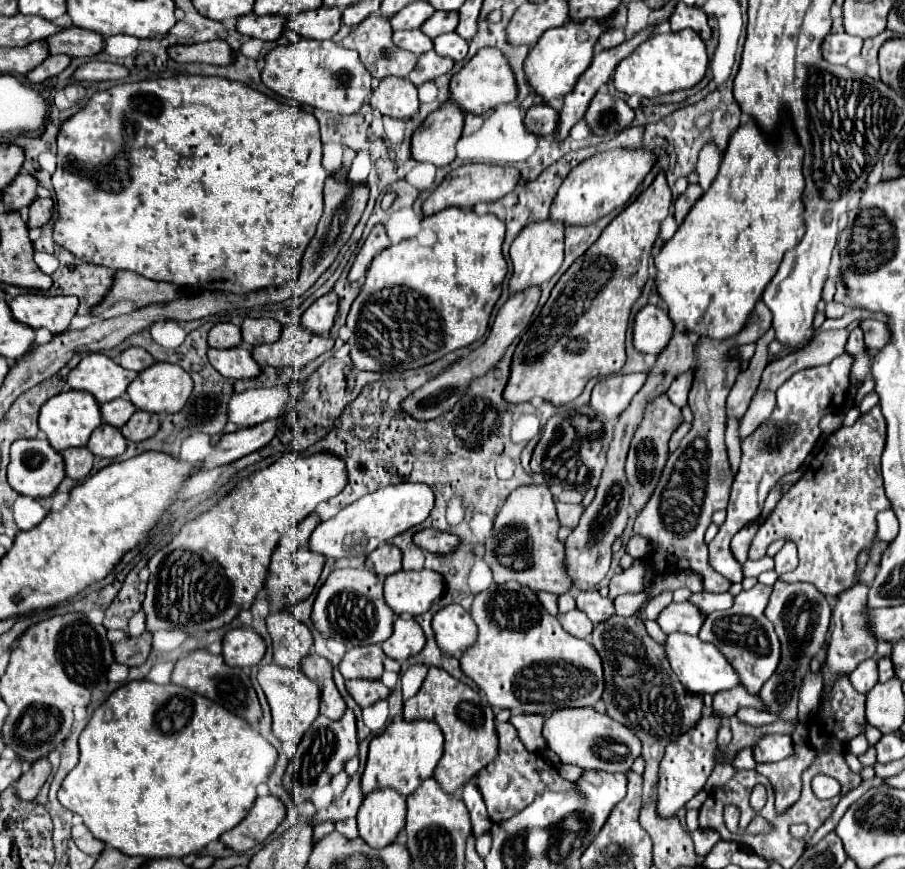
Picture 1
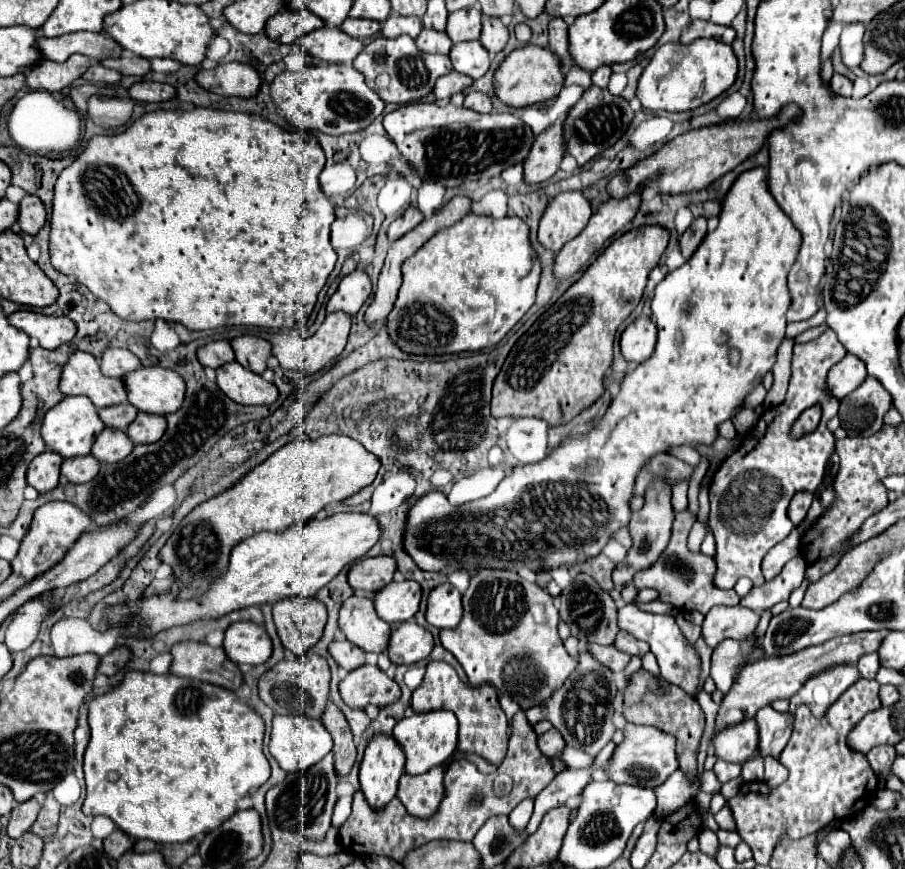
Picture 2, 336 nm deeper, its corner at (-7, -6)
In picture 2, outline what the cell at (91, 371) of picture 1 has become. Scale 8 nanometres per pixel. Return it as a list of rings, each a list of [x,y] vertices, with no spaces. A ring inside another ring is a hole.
[[[76,351],[64,365],[60,391],[64,395],[86,395],[98,409],[126,401],[126,385],[122,379],[102,375],[94,355]]]

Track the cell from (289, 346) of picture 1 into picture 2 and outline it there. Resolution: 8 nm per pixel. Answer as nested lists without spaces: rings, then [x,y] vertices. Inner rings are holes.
[[[332,313],[332,315],[326,315],[324,323],[312,337],[302,339],[300,335],[290,335],[290,337],[282,339],[278,345],[274,345],[274,355],[280,361],[280,367],[284,367],[284,369],[318,373],[320,369],[324,369],[330,361],[334,361],[344,351],[348,331],[350,331],[350,317],[346,313]]]

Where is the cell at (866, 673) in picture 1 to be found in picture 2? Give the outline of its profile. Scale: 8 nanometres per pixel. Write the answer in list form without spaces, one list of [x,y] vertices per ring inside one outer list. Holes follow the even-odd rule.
[[[868,653],[866,657],[862,657],[858,661],[858,671],[864,679],[874,679],[876,673],[880,669],[880,661],[878,661],[878,653]]]

